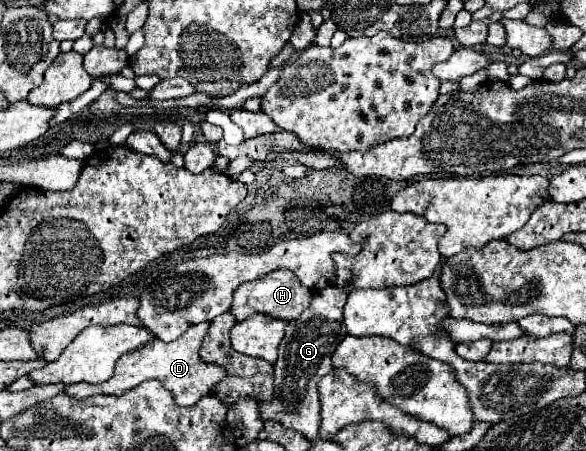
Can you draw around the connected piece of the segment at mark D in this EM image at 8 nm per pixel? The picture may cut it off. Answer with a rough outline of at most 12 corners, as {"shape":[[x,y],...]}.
{"shape":[[208,323],[118,359],[98,385],[66,395],[122,395],[156,379],[180,407],[210,395],[224,369],[200,361]]}

